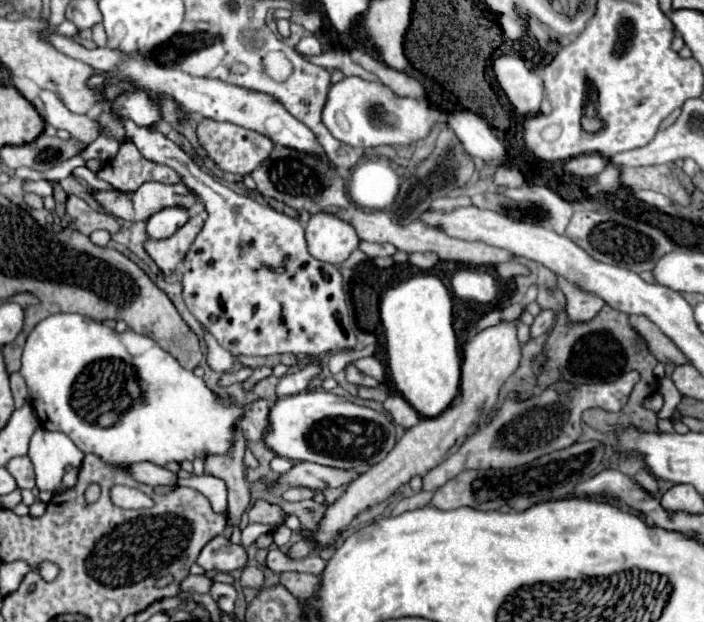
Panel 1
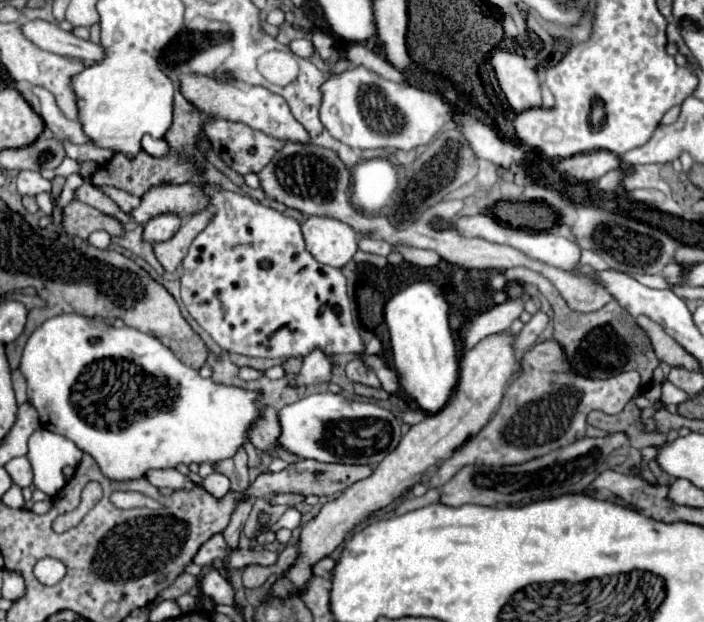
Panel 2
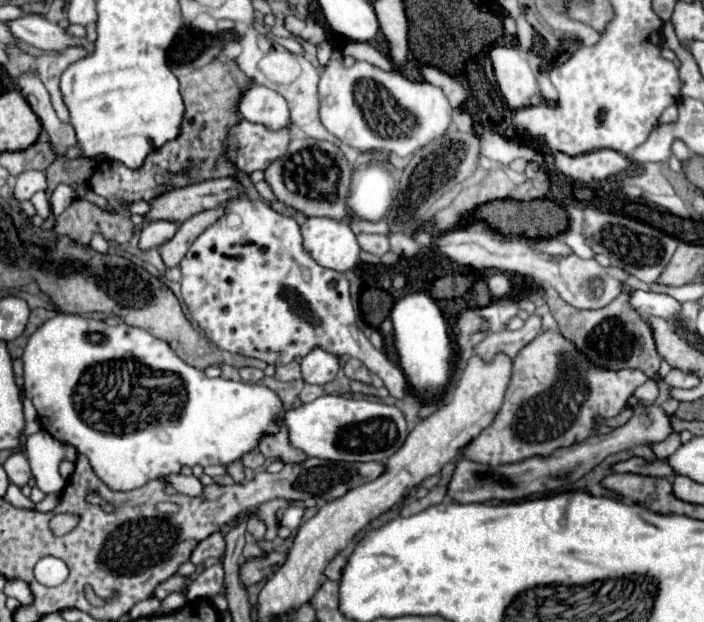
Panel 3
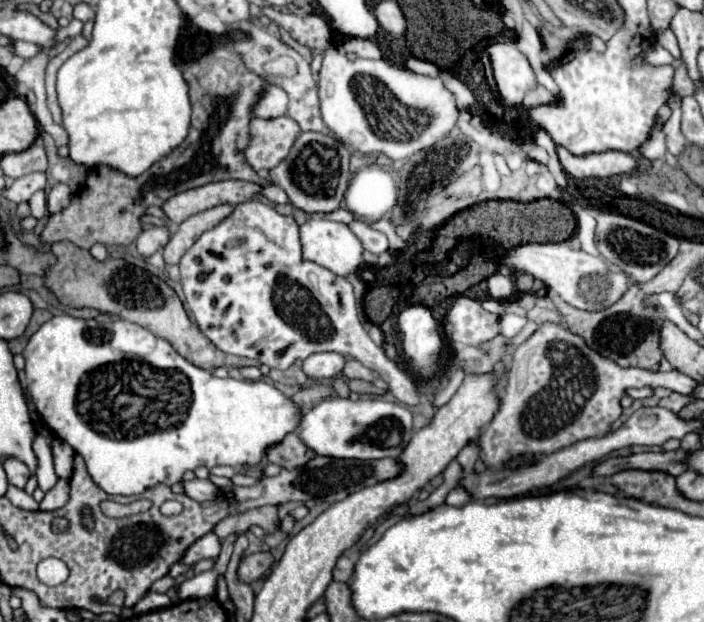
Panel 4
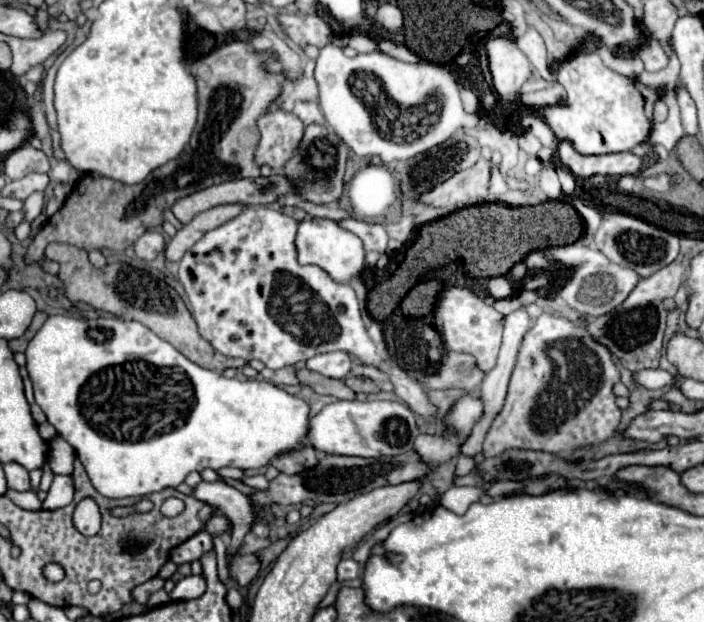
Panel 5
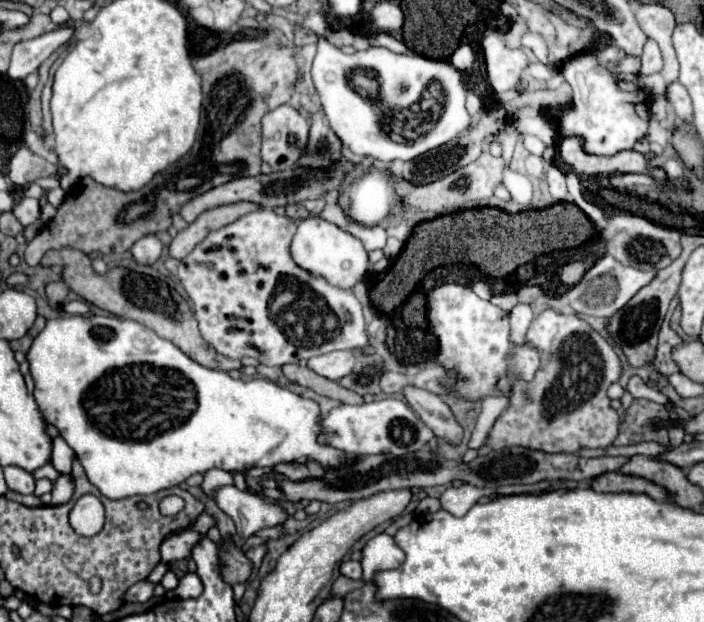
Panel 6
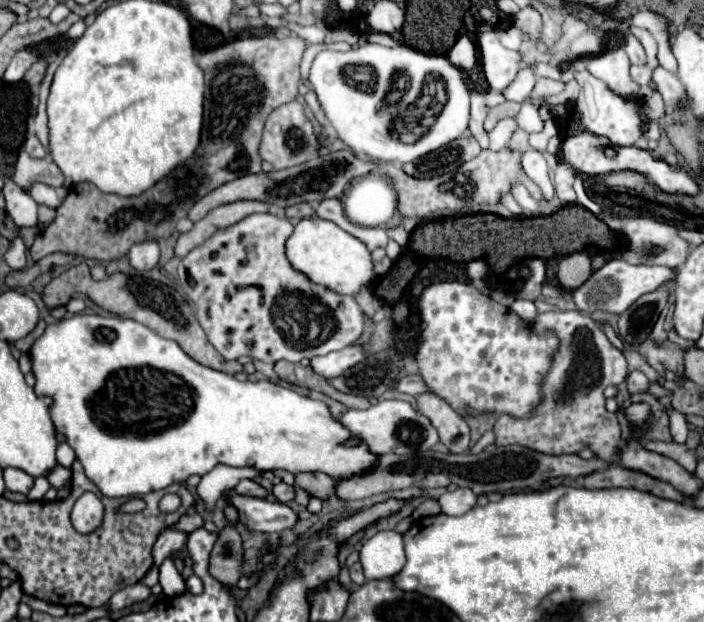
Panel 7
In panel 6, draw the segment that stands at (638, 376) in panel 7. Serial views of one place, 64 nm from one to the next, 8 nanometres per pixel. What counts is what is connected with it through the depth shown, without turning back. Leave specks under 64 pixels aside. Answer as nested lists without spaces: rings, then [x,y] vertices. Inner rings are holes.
[[[634,376],[634,378],[630,378],[630,384],[628,384],[628,392],[634,396],[634,398],[648,398],[648,400],[652,400],[652,402],[660,402],[660,404],[667,405],[670,404],[671,401],[664,396],[664,394],[660,394],[658,390],[654,390],[652,386],[648,386],[644,380],[640,380],[638,376]]]

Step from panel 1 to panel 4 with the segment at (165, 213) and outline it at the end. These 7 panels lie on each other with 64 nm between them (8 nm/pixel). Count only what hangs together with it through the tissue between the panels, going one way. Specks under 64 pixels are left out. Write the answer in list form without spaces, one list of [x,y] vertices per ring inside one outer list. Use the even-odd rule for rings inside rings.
[[[152,226],[138,236],[138,240],[136,240],[138,254],[140,256],[152,256],[154,252],[162,250],[168,240],[170,240],[170,228],[168,226]]]

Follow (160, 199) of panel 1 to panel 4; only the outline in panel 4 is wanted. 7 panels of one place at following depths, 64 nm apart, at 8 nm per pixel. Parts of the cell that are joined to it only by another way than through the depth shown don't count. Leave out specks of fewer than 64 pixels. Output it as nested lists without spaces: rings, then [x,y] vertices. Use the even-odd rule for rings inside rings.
[[[222,180],[222,182],[212,182],[200,188],[192,188],[180,194],[174,194],[162,204],[162,210],[170,224],[182,224],[186,218],[210,210],[220,204],[240,204],[250,200],[254,194],[258,194],[260,188],[252,182],[244,180]]]

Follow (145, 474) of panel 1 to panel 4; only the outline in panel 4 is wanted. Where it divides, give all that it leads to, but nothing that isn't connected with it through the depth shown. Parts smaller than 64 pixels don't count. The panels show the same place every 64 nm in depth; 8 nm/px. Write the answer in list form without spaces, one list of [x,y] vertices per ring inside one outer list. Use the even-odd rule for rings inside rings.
[[[200,478],[182,480],[182,486],[184,486],[184,494],[198,502],[212,500],[212,496],[216,496],[216,486],[210,480],[200,480]]]

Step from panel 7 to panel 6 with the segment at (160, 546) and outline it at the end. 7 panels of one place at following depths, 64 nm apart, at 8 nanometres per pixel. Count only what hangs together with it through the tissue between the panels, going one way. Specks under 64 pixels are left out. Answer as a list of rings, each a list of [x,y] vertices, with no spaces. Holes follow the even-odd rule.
[[[188,530],[188,532],[176,532],[176,536],[168,536],[168,540],[164,540],[160,554],[162,554],[162,562],[174,562],[174,560],[184,560],[190,558],[192,548],[202,540],[202,534],[196,530]]]

